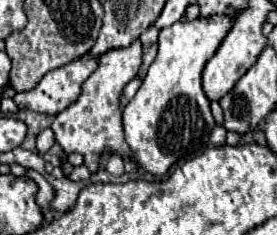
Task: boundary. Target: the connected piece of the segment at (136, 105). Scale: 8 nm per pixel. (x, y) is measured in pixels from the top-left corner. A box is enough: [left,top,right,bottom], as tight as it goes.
[122,16,232,176]

